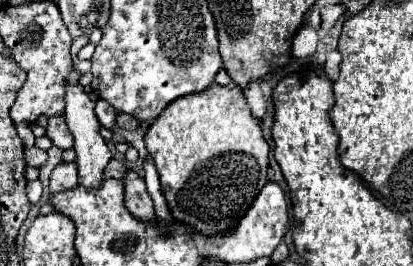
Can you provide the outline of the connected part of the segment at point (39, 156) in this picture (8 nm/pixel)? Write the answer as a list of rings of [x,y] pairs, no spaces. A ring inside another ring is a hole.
[[[37,147],[25,149],[25,161],[27,161],[29,167],[41,167],[47,161],[47,151],[41,151]]]

